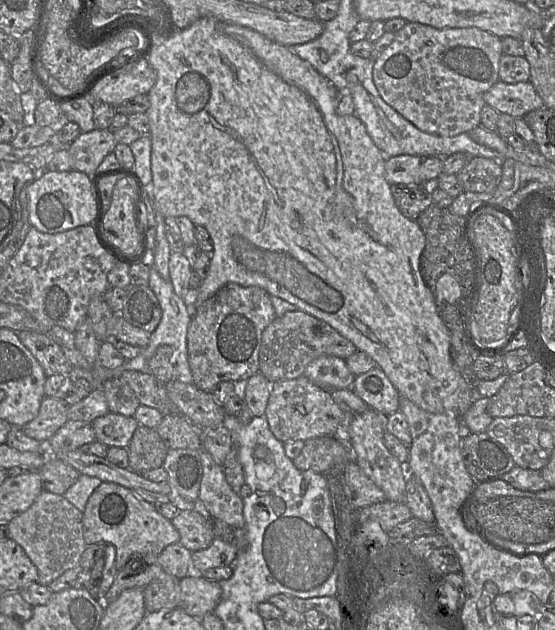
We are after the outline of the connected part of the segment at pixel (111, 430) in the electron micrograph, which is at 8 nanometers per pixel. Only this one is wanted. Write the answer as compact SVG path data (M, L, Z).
M108 412L92 422L96 440L108 447L127 448L140 424L133 416Z

